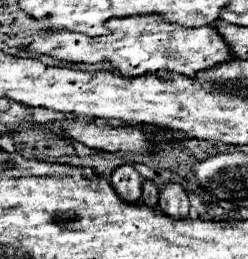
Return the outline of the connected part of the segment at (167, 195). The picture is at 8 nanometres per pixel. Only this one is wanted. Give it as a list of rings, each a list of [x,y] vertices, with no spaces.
[[[165,183],[159,187],[159,209],[175,219],[187,217],[189,197],[179,183]]]

